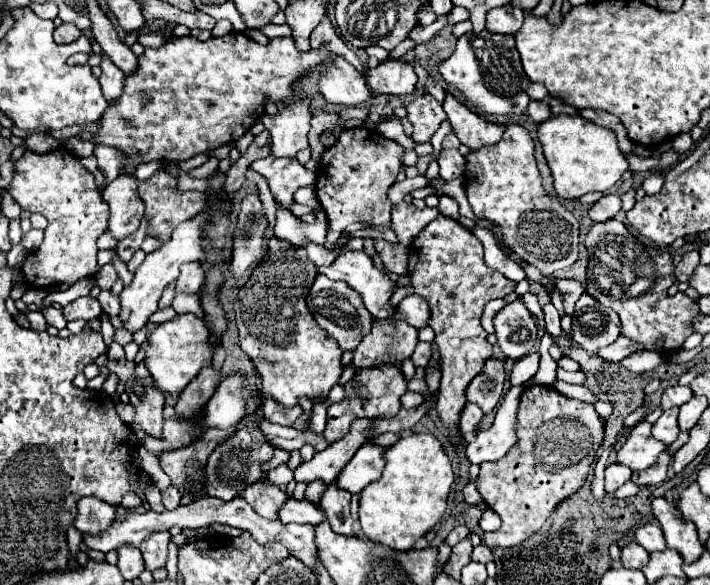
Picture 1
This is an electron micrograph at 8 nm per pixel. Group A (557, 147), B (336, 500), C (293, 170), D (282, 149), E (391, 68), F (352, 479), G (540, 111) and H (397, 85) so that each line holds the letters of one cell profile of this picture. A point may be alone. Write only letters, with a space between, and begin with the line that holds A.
A
B
C
D
E H
F
G

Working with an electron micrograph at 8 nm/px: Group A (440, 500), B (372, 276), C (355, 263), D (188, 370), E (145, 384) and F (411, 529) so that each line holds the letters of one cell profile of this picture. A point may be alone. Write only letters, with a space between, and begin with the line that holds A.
A F
B C
D
E

